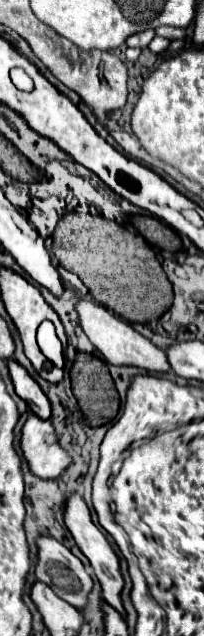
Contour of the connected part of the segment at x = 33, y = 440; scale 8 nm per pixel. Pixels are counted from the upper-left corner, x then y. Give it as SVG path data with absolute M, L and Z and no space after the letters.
M29 412L21 430L21 450L35 476L55 478L69 464L69 454L59 446L51 420Z

